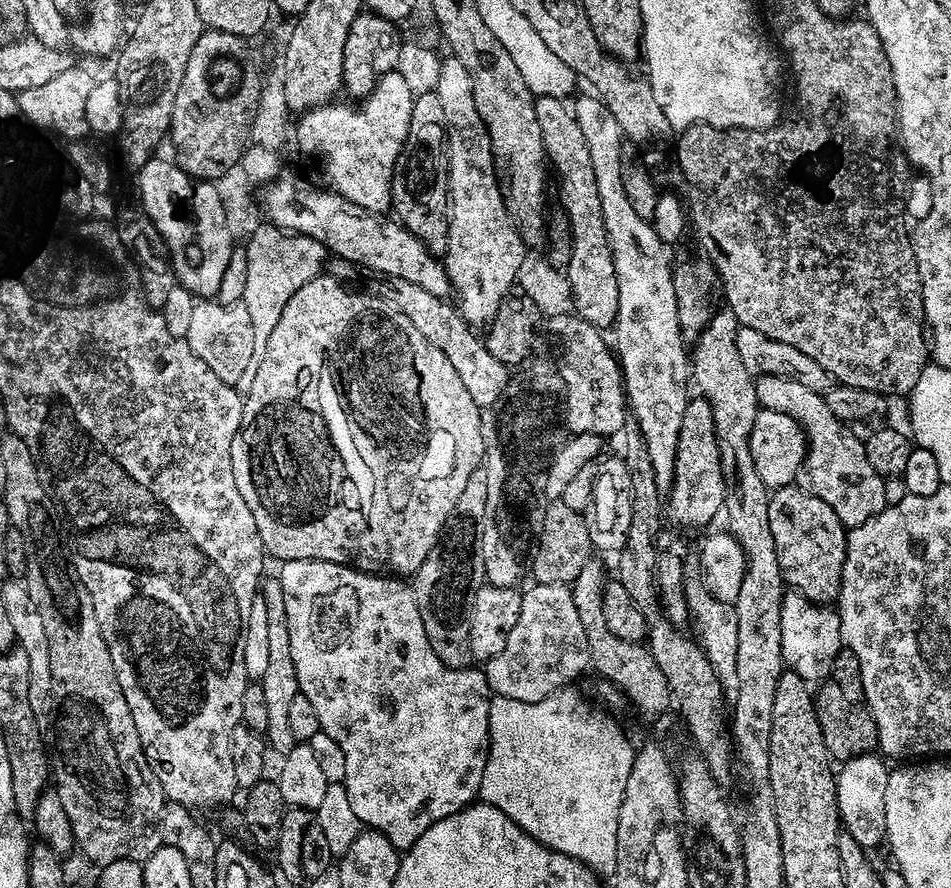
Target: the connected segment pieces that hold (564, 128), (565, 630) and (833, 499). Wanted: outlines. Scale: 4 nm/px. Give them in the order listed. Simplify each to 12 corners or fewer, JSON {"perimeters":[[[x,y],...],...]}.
{"perimeters":[[[538,96],[547,163],[564,180],[575,315],[615,325],[618,284],[586,138],[563,99]],[[567,580],[524,584],[493,693],[541,700],[588,668]],[[762,374],[757,405],[808,438],[796,484],[841,525],[888,504],[864,440],[821,393]]]}

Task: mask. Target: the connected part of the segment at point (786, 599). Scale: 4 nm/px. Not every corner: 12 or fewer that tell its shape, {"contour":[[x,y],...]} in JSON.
{"contour":[[787,591],[783,665],[803,681],[826,679],[843,644],[839,619]]}

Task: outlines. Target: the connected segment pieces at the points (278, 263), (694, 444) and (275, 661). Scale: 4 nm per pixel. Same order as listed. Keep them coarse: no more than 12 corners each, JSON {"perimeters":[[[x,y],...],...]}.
{"perimeters":[[[261,226],[246,240],[243,303],[262,350],[326,249]],[[692,398],[678,430],[666,516],[711,525],[723,476],[714,414]],[[279,571],[256,576],[266,663],[266,739],[293,743],[286,705],[298,691],[286,654]]]}

